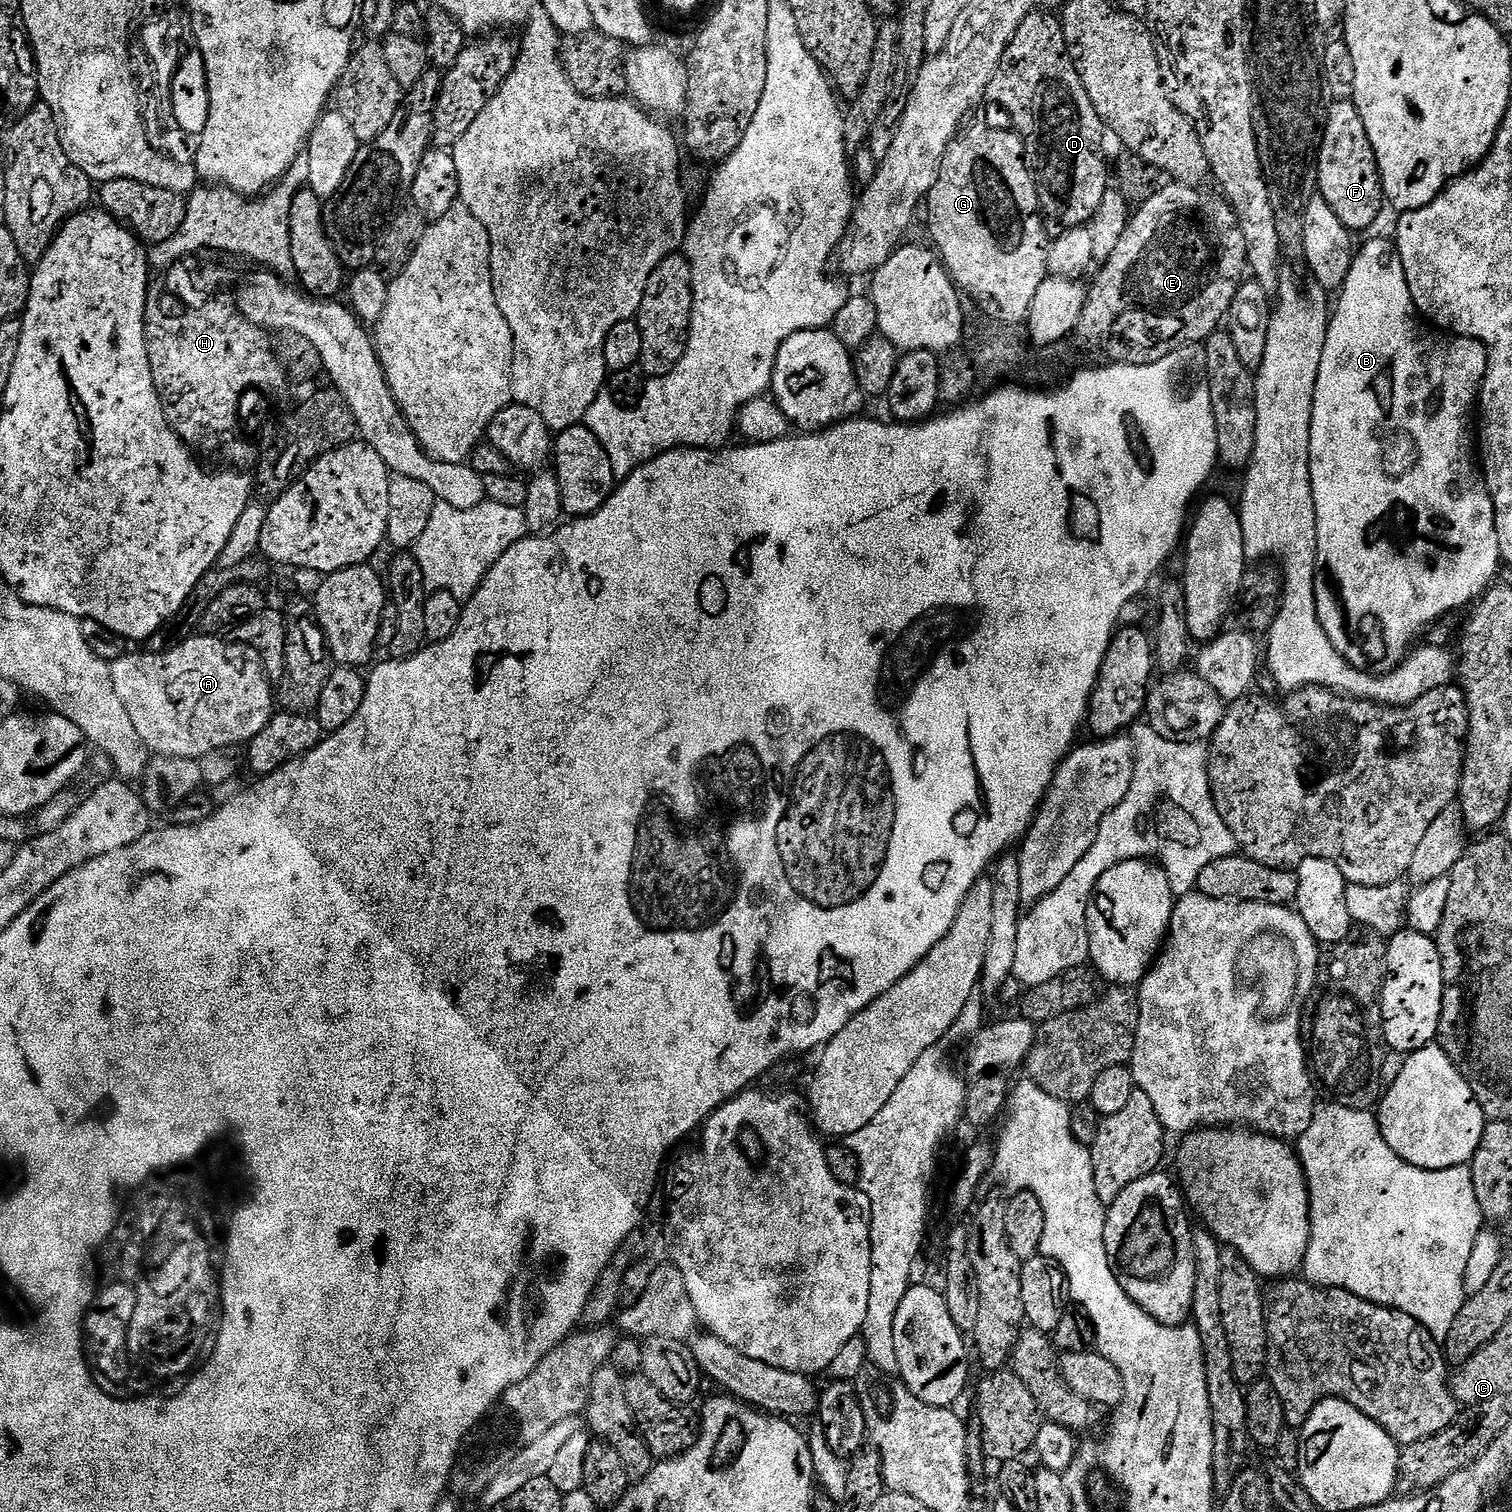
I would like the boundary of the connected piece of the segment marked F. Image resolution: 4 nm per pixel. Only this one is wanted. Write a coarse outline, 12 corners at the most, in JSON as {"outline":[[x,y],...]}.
{"outline":[[1355,107],[1332,110],[1314,164],[1334,214],[1359,234],[1385,207]]}

